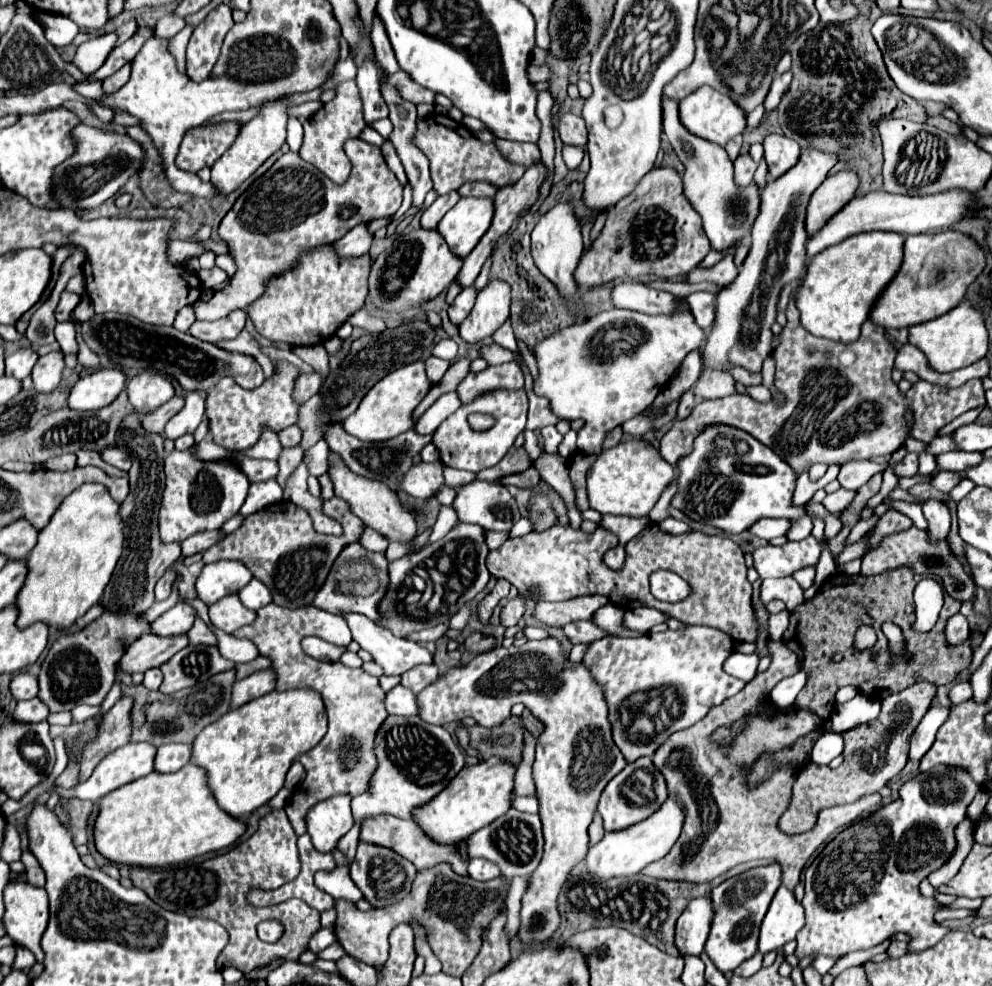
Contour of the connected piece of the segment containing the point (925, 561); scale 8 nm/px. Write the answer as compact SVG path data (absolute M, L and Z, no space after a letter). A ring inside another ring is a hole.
M910 527L910 531L888 535L886 539L880 541L880 545L874 551L869 551L864 557L861 560L861 574L864 576L880 575L888 569L898 569L898 567L910 567L914 573L940 573L946 593L958 601L968 601L976 593L974 581L964 573L962 565L954 559L954 555L948 549L948 543L944 541L944 543L930 545L926 541L926 533L916 527Z

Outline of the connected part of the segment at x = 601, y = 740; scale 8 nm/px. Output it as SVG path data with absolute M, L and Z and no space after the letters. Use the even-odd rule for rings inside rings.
M552 637L542 641L526 641L520 647L496 647L488 653L474 657L468 665L450 667L444 675L440 675L434 683L430 683L424 691L416 695L418 715L426 723L446 725L452 721L460 721L464 717L476 719L480 727L494 729L502 725L510 717L510 709L514 703L524 703L534 717L544 723L544 731L536 737L536 757L532 763L532 779L536 785L536 797L540 801L540 819L544 825L544 857L536 871L528 877L528 887L522 897L520 909L520 927L518 939L524 945L540 945L548 941L560 927L558 913L558 895L570 877L570 871L586 857L588 853L588 825L598 807L600 793L608 785L608 781L626 767L626 759L620 755L620 749L612 741L612 731L608 727L608 707L604 703L604 695L590 671L582 663L570 663L564 659L560 651L560 643Z

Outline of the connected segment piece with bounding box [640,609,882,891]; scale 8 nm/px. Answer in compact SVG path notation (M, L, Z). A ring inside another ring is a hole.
M784 609L776 615L770 615L768 619L768 635L772 639L768 641L768 653L772 657L770 667L764 673L756 675L750 683L746 683L746 687L740 693L712 707L704 719L700 719L698 723L694 723L684 731L670 735L668 741L664 741L658 747L658 751L652 755L654 765L660 769L660 773L666 779L668 797L676 799L676 803L682 805L684 827L678 841L672 845L672 849L662 859L644 867L640 871L642 875L652 879L666 879L666 881L708 883L744 861L772 859L782 867L782 885L794 891L794 887L800 881L800 873L804 865L820 847L832 841L840 831L848 829L850 825L876 813L882 807L882 797L878 793L866 795L854 805L840 805L840 807L820 811L818 827L814 827L810 833L786 835L776 827L776 823L778 817L784 813L784 807L788 807L796 771L780 769L768 781L760 783L756 789L752 791L746 789L746 777L738 769L738 763L746 763L748 767L752 761L760 757L760 753L766 751L772 753L782 747L790 747L798 737L814 729L818 731L822 727L822 719L808 709L798 709L798 707L778 709L772 701L768 701L768 693L774 687L774 683L798 673L800 669L796 655L784 643L778 641L788 627L788 617L790 613ZM764 711L772 711L772 717L754 719L740 733L734 747L722 749L716 743L712 743L710 735L716 727L732 725L744 715L754 715ZM698 807L700 807L700 825L698 825Z

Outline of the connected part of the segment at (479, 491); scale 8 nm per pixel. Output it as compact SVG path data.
M486 481L464 485L454 499L454 509L460 521L492 531L510 531L510 527L520 519L516 499L508 489Z

